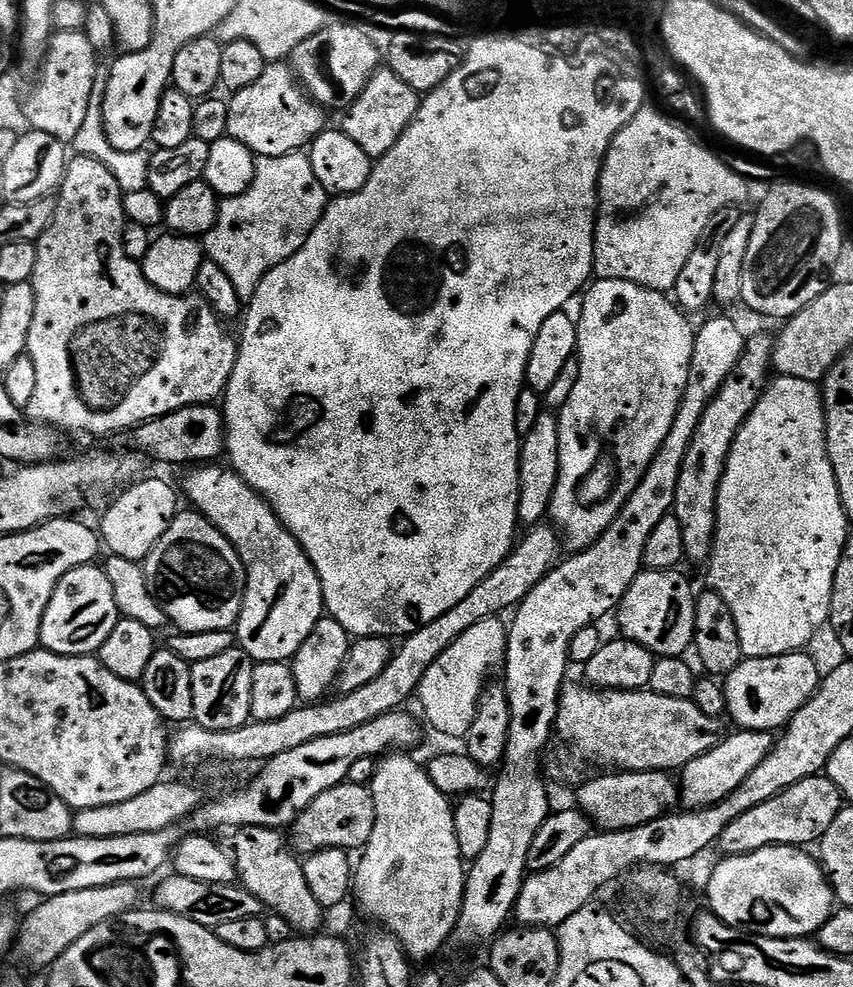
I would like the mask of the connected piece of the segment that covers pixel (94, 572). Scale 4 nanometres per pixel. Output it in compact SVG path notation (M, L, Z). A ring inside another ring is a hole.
M95 563L82 564L70 570L58 582L44 611L40 627L40 644L59 656L90 656L99 653L102 642L110 638L110 630L121 620L118 606L114 606L114 590L103 567Z

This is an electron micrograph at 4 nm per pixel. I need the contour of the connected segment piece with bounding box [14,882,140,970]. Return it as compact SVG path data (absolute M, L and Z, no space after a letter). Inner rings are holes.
M135 883L111 884L98 886L90 890L74 890L70 894L49 896L39 901L40 905L29 914L18 928L18 935L14 941L14 948L20 951L20 956L29 964L32 970L48 970L56 963L82 934L90 934L94 926L115 916L121 916L133 911L140 900L140 892Z

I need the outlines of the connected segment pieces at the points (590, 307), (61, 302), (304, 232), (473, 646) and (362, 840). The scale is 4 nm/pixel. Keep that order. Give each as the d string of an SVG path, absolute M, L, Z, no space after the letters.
M596 280L587 285L582 296L583 300L584 305L581 306L580 316L578 315L576 320L575 359L580 365L578 382L574 382L574 390L570 390L570 398L566 398L564 407L558 412L560 421L560 429L558 430L558 482L554 486L550 509L551 523L562 533L563 543L565 540L572 547L572 550L590 547L612 525L614 518L622 510L622 506L628 501L630 494L634 494L638 482L646 474L654 454L658 454L658 446L662 446L666 433L670 431L670 426L674 426L674 414L678 414L678 406L682 402L682 394L686 390L690 358L694 354L694 342L696 341L694 324L688 321L691 319L663 292L655 292L646 286L638 286L634 282L626 282L625 280Z
M73 155L69 159L68 166L64 170L64 180L58 189L58 195L55 197L54 211L52 220L48 224L48 228L36 241L36 249L38 250L38 262L34 266L34 274L30 281L32 289L34 290L34 322L30 325L30 338L28 339L28 357L34 362L34 398L30 398L30 406L26 410L26 415L29 420L51 426L61 433L67 432L85 432L88 436L112 436L115 432L124 432L135 429L137 426L146 423L148 420L157 420L159 416L165 416L171 412L177 412L183 408L189 408L195 404L211 404L219 401L224 394L224 388L230 382L230 374L234 370L234 362L236 361L236 349L238 347L237 341L228 333L229 325L221 320L220 315L204 301L199 294L185 294L182 296L175 296L174 294L166 294L162 290L158 290L154 285L144 276L143 267L137 261L131 260L122 250L122 242L120 236L124 233L126 221L124 219L124 191L118 186L118 181L114 178L114 174L110 174L110 170L106 170L106 166L102 166L102 162L98 162L94 158L86 158L85 156Z
M303 151L291 152L285 156L261 156L256 162L254 182L250 182L248 189L237 196L221 199L218 218L212 229L202 237L205 257L222 266L223 272L230 277L234 290L238 290L241 302L250 301L265 274L274 270L274 266L286 262L306 242L308 233L314 230L329 203L330 193L324 189L322 182L318 182L314 166Z
M500 618L483 620L478 626L470 626L466 634L462 634L444 651L426 670L420 683L419 695L422 706L426 706L424 720L432 723L444 736L462 738L470 730L470 722L474 722L474 714L478 706L478 698L489 683L488 675L492 667L499 665L504 658L508 645L508 630L505 621Z
M342 783L326 790L326 794L318 794L301 816L290 825L290 844L297 853L311 854L324 848L343 848L345 850L363 849L370 842L370 834L374 834L374 798L371 787L363 784Z

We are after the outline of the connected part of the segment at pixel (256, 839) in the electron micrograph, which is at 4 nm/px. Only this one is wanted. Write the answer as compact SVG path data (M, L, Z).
M262 826L230 828L223 833L222 843L236 864L238 883L261 900L265 909L286 918L293 933L316 934L321 931L320 923L326 916L326 909L310 891L301 857L290 847L283 831Z

